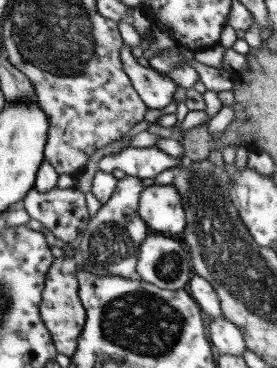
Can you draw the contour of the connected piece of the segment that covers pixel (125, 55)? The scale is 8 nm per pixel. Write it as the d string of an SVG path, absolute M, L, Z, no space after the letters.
M123 40L120 62L133 89L147 109L161 109L171 103L175 93L175 82L163 72L151 67L143 67L131 54L134 41Z

